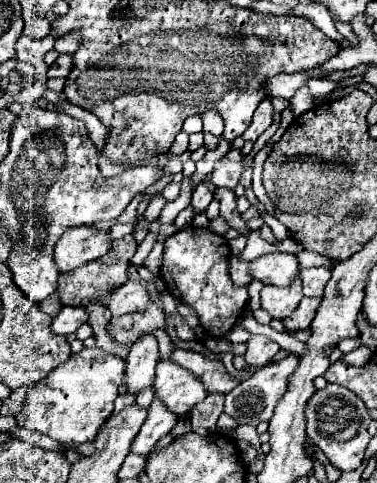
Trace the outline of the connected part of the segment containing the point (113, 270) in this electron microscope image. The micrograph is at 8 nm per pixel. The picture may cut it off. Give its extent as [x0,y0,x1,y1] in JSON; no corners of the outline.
[56,235,138,357]

